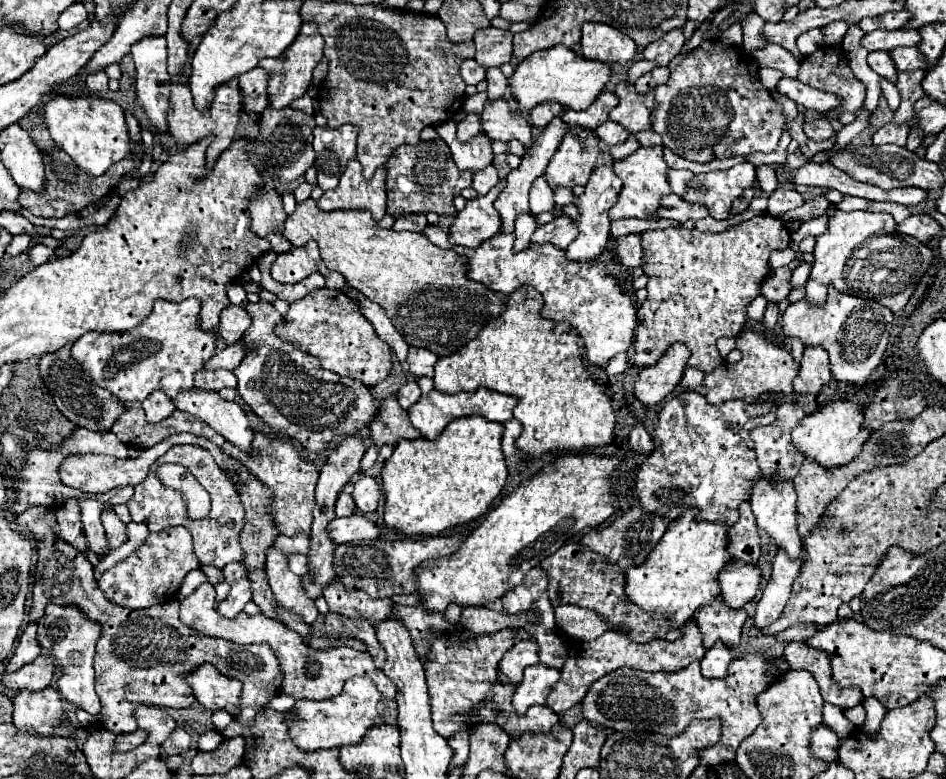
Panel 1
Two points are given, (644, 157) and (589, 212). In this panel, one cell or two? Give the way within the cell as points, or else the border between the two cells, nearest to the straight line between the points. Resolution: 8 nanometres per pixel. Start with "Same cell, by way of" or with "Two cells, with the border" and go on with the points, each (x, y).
Two cells, with the border (611, 220), (609, 218), (610, 209), (616, 204), (618, 195), (623, 187), (623, 181), (614, 171), (614, 164)

